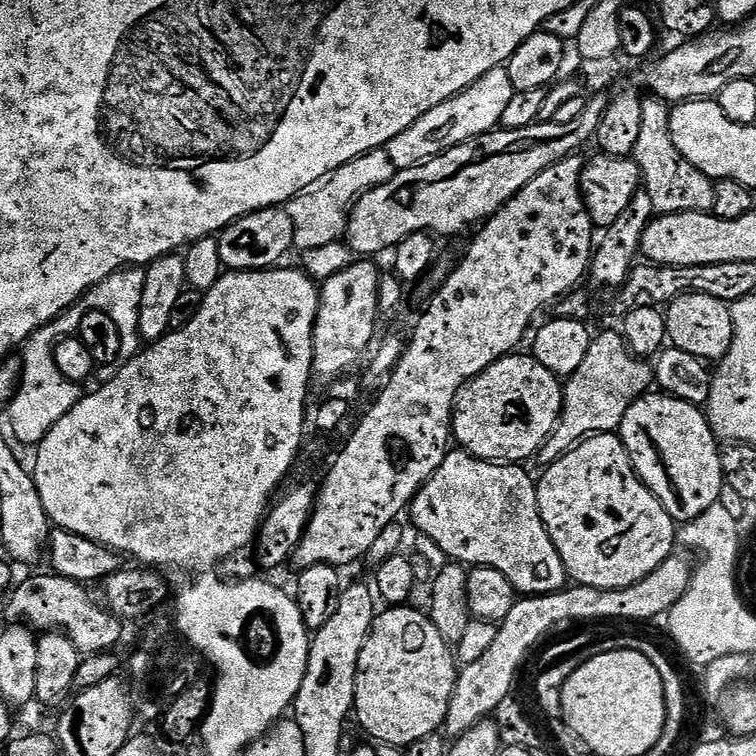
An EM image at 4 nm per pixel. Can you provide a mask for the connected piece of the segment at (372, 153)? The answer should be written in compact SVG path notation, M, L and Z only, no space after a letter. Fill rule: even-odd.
M387 147L375 148L346 162L346 166L338 166L338 170L334 170L305 192L300 192L286 205L288 213L294 218L295 247L300 248L301 253L306 253L318 246L330 246L330 242L340 240L348 231L348 216L358 198L390 182L390 178L394 178L397 171L394 158L390 158Z

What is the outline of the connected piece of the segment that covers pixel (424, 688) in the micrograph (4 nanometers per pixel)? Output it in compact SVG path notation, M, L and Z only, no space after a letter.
M388 606L377 615L376 621L372 624L372 632L366 638L364 649L360 655L360 672L356 675L356 706L354 709L355 719L360 719L360 724L376 740L381 740L384 744L400 744L407 746L418 742L427 736L435 736L445 727L448 719L448 707L450 706L452 695L456 690L456 680L458 677L458 660L454 655L450 644L444 639L438 626L433 622L431 615L427 611L419 612L413 606Z

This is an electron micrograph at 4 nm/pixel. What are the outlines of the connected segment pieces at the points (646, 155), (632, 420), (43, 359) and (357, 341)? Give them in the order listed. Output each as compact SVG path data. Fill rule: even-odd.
M648 96L643 99L642 129L632 158L640 167L646 193L653 199L658 214L713 211L716 184L700 168L687 160L675 144L671 130L671 105Z
M652 390L640 396L634 406L626 410L618 435L641 469L654 467L656 456L664 463L664 472L680 499L685 517L702 515L710 507L721 503L723 496L720 495L726 492L724 457L721 445L716 445L718 437L703 407L663 391Z
M129 266L112 272L100 284L95 284L91 290L73 304L56 320L51 320L46 326L40 327L24 346L22 355L21 385L15 398L8 407L12 430L17 440L22 444L38 446L44 440L49 430L68 413L84 395L75 381L72 381L58 369L56 348L66 336L75 336L80 331L82 318L88 312L102 310L109 312L118 322L120 333L124 336L124 352L135 354L142 348L142 309L144 307L144 291L148 273L143 267Z
M357 259L349 268L344 268L323 281L312 359L312 371L317 381L328 384L331 380L338 379L343 372L350 371L377 339L376 316L381 315L379 294L382 275L372 264L375 263L371 259Z

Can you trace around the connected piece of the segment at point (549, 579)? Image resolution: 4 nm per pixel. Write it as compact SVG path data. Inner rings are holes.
M463 450L449 451L448 456L442 462L442 466L438 466L438 470L420 487L420 493L415 496L410 505L410 513L412 512L412 520L416 523L416 528L421 533L421 537L427 538L435 542L442 549L449 561L465 566L479 566L482 568L493 568L502 574L506 574L506 578L511 582L512 587L517 593L524 596L544 595L546 593L558 592L563 589L568 582L568 575L565 570L565 564L562 562L561 555L558 554L557 548L553 544L553 540L549 536L548 528L541 518L540 507L537 500L537 481L528 477L527 467L521 466L516 462L493 462L491 460L480 460L476 456L471 456L469 452Z

